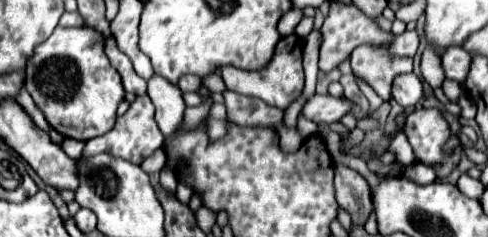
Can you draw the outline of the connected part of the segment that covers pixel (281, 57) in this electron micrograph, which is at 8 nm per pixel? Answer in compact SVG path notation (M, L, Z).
M297 35L281 37L281 41L277 43L273 61L265 67L265 71L249 73L249 71L241 71L233 65L225 65L225 67L221 67L221 77L223 77L229 91L249 95L249 97L257 97L257 99L261 99L261 101L265 101L273 107L285 109L303 93L305 75L303 75L303 65L301 65L301 49L303 49L301 37L297 37Z

